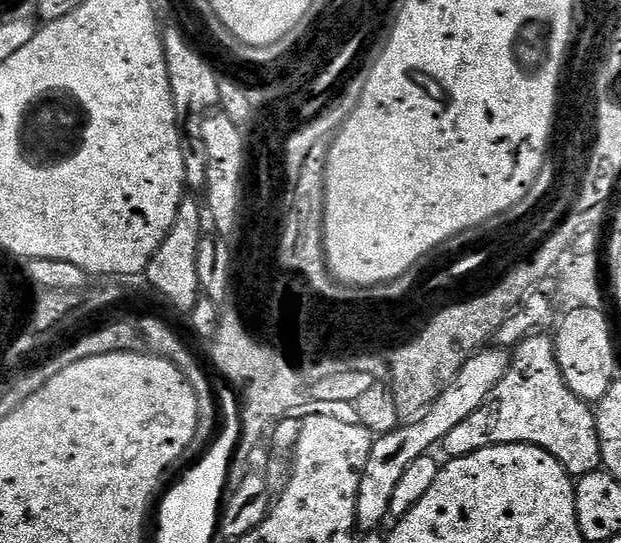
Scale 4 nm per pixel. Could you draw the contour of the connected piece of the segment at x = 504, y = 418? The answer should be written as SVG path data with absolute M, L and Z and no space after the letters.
M545 334L528 336L524 342L512 349L509 369L507 374L503 374L503 382L499 382L499 386L491 390L491 394L475 414L468 416L462 424L455 426L455 430L451 430L451 434L445 436L443 449L445 448L446 457L452 458L466 456L496 444L530 444L547 450L547 454L556 458L574 478L586 476L602 467L594 409L586 401L578 398L567 386L559 370L554 341L550 337L548 340Z

